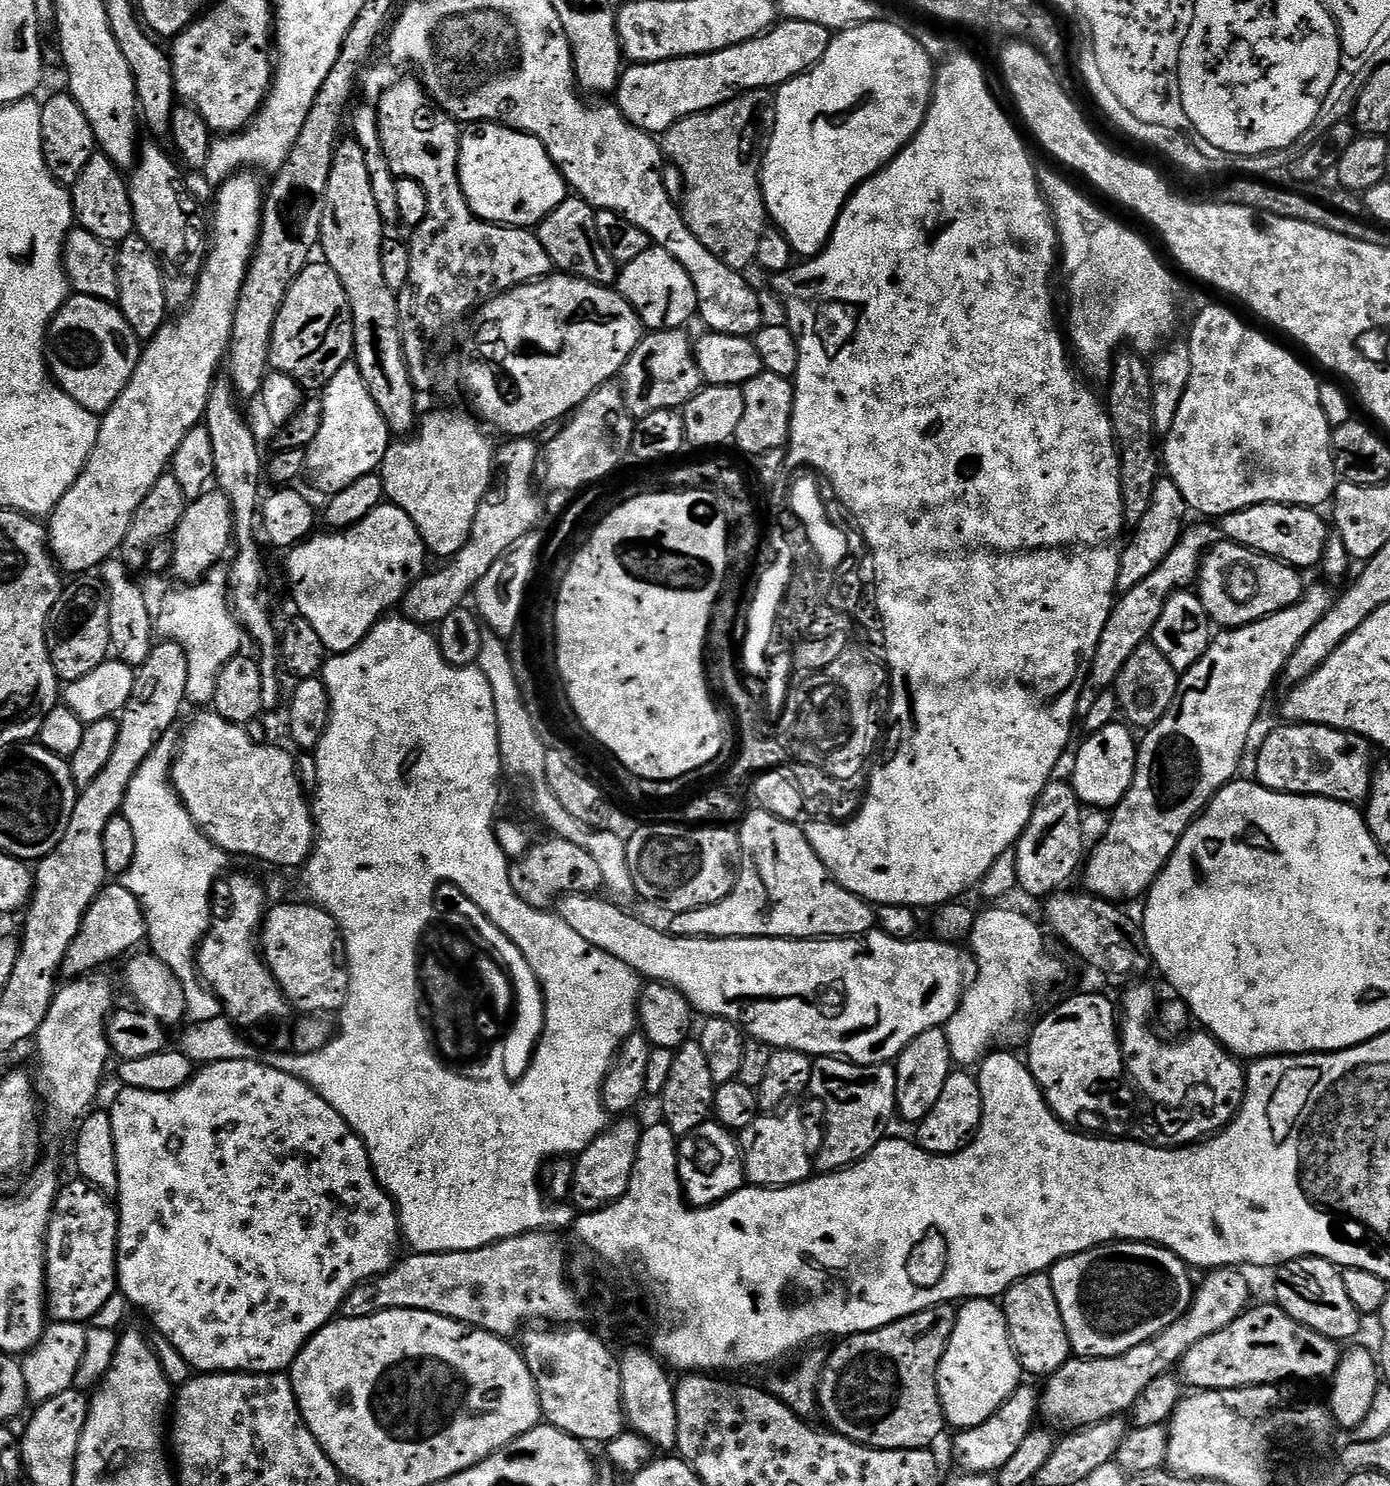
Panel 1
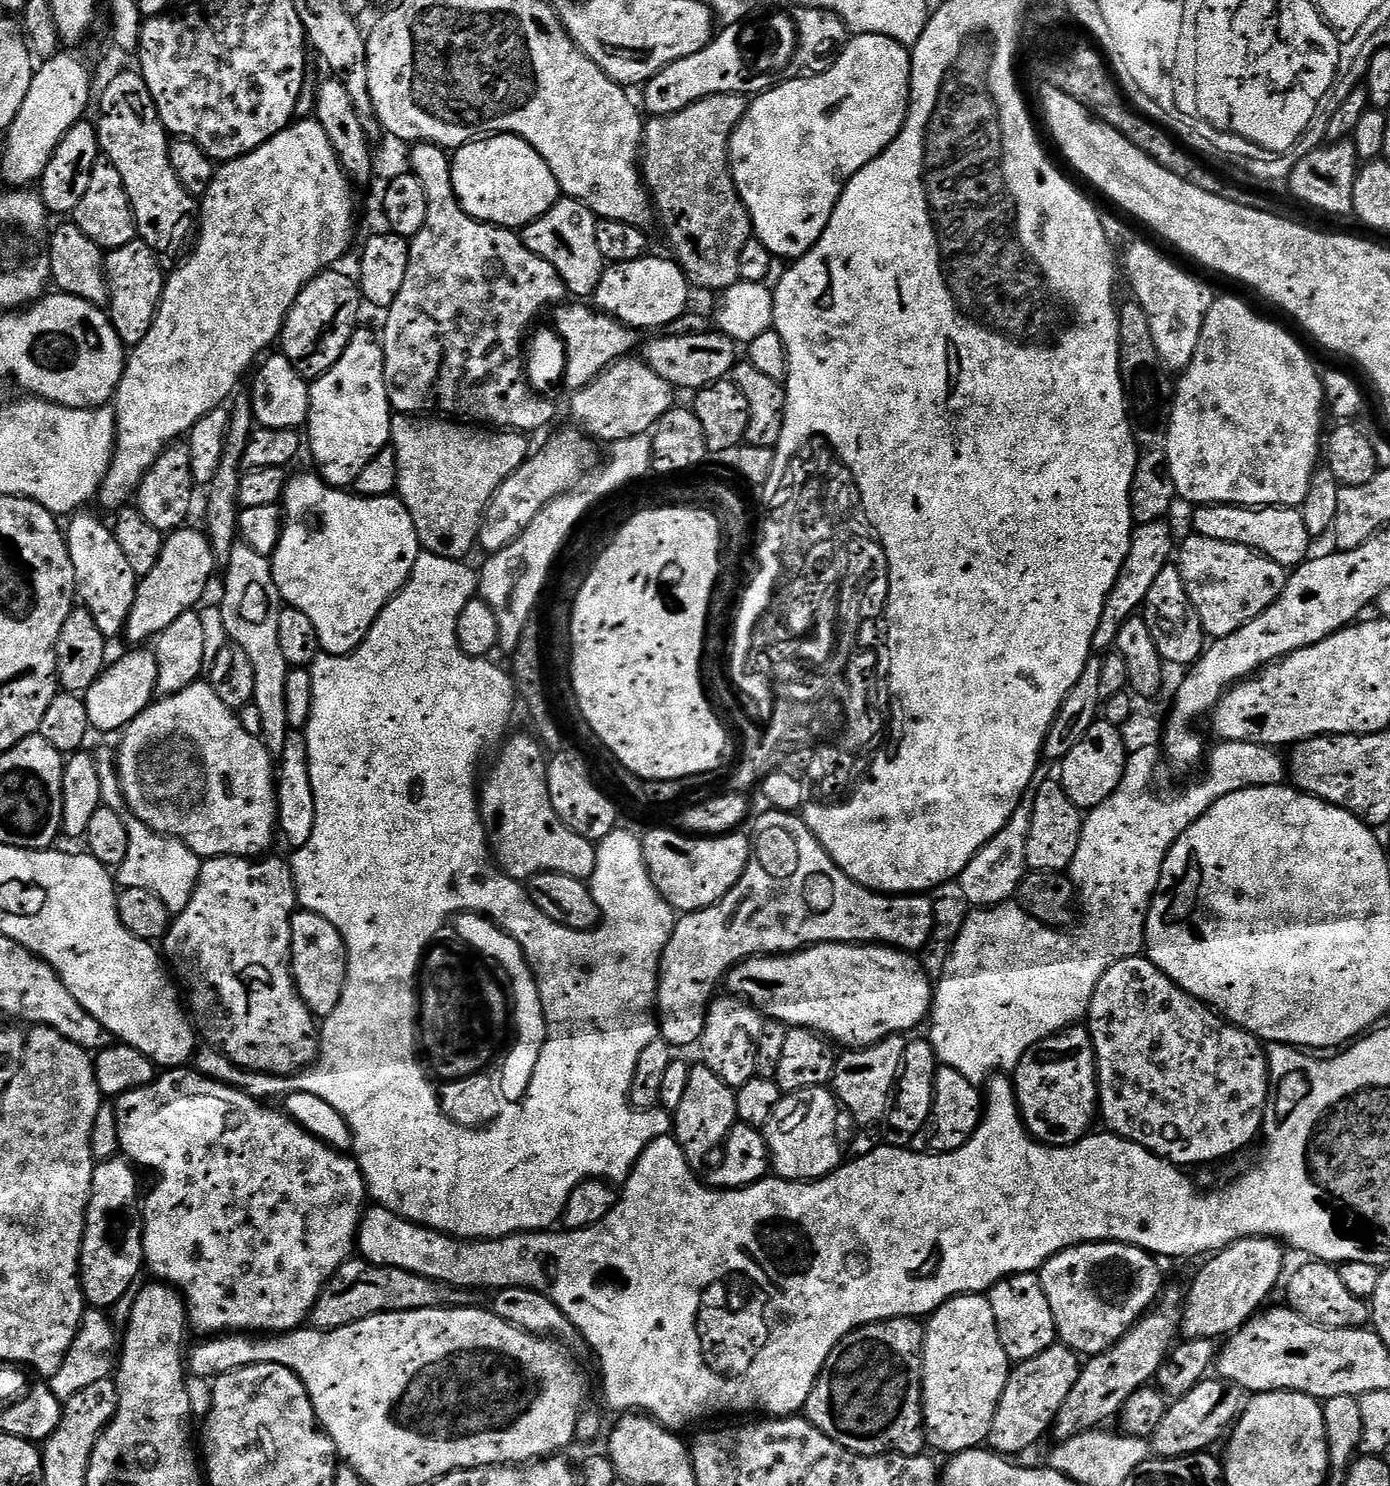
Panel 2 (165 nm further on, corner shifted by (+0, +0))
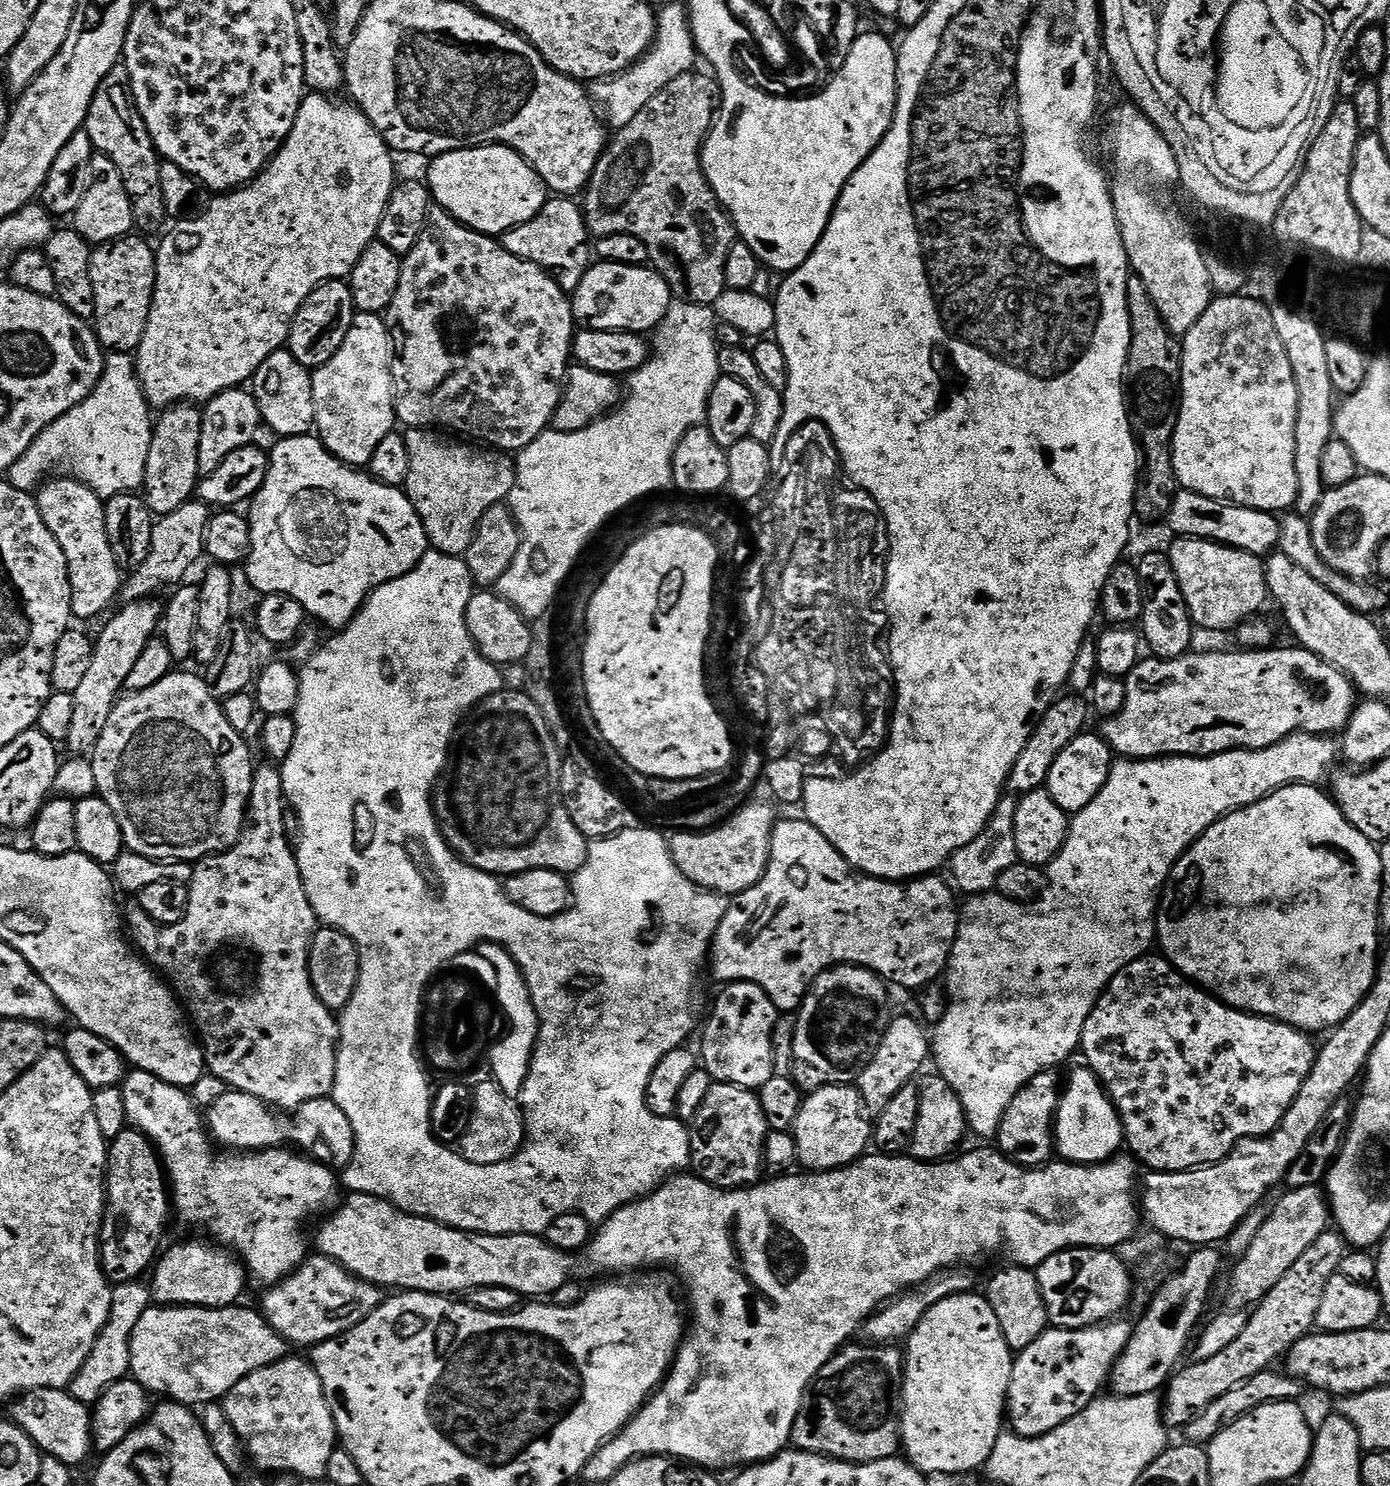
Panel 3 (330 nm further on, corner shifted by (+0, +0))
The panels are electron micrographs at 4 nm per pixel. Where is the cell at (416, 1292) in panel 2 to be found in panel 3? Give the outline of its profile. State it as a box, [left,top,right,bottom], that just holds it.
[262,1254,386,1346]

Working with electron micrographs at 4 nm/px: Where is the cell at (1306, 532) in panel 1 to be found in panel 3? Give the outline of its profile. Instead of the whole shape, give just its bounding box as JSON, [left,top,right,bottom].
[1167,490,1280,558]

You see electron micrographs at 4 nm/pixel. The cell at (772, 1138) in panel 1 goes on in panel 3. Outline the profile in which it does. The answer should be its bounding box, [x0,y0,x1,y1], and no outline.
[791,1084,874,1173]

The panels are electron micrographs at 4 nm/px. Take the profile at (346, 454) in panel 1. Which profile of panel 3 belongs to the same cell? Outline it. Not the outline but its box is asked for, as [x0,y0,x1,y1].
[312,312,398,469]

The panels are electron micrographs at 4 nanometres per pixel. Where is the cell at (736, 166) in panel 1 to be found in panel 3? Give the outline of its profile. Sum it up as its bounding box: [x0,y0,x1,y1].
[582,70,738,306]

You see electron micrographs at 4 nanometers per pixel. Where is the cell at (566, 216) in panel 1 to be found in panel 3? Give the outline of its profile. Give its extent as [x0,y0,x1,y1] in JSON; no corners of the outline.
[502,198,594,294]

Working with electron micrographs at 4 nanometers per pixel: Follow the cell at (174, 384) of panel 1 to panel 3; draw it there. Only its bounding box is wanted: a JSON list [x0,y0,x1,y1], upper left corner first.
[134,94,398,410]

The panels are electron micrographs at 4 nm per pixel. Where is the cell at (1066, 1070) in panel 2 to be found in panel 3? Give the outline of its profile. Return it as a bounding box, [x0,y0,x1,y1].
[995,1068,1062,1168]

